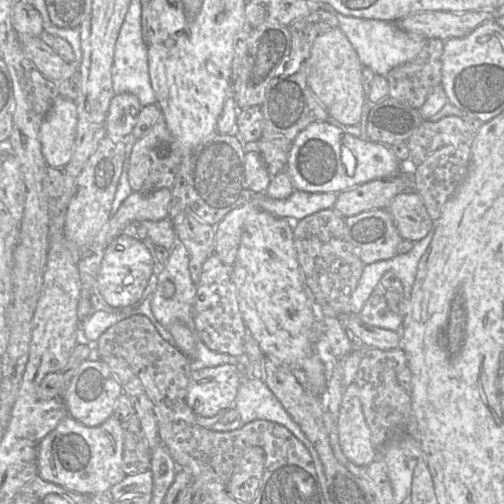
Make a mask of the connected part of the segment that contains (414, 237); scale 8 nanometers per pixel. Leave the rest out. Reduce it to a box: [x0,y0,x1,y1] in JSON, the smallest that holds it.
[387,190,434,242]

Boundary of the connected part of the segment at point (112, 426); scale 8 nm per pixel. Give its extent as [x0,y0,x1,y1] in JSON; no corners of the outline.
[37,415,126,494]

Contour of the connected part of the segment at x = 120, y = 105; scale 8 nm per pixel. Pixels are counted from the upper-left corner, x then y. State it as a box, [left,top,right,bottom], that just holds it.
[106,94,141,140]

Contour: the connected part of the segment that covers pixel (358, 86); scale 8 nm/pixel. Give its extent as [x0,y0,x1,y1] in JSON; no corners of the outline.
[306,27,364,126]

